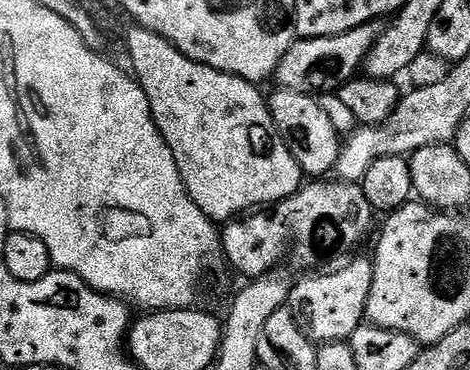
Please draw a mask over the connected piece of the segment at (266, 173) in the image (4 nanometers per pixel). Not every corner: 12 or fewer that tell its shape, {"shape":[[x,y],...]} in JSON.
{"shape":[[139,26],[134,79],[188,196],[227,222],[300,191],[265,93]]}

